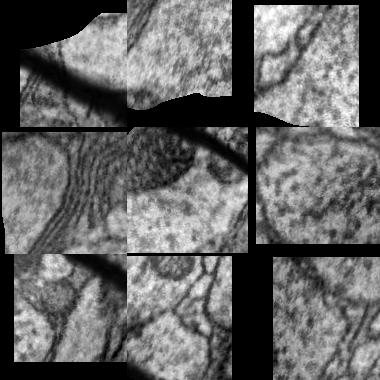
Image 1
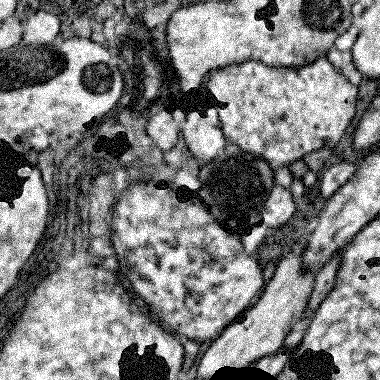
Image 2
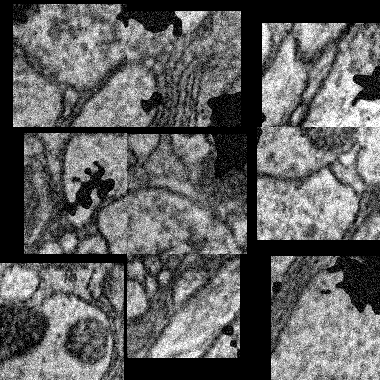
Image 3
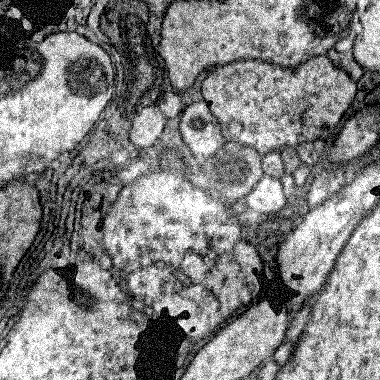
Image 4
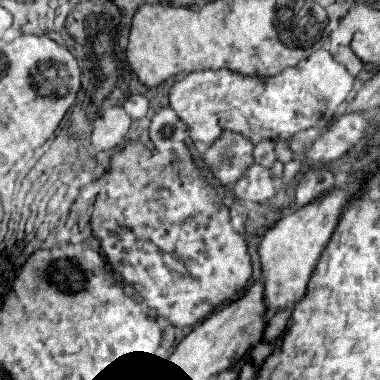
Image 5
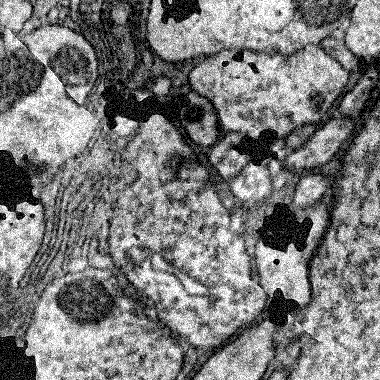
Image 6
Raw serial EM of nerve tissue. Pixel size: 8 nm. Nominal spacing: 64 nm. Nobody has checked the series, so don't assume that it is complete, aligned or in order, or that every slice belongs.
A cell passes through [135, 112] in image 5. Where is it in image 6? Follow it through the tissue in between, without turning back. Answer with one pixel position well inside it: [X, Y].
[161, 87]

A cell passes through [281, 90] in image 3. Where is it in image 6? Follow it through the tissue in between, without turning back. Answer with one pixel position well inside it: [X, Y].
[236, 368]

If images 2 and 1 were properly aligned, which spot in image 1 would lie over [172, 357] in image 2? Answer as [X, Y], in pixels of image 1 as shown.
[331, 325]

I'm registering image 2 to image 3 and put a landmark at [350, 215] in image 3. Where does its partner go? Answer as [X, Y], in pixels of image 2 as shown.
[346, 109]

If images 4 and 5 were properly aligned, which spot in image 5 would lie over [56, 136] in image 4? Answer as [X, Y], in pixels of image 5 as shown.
[23, 137]

